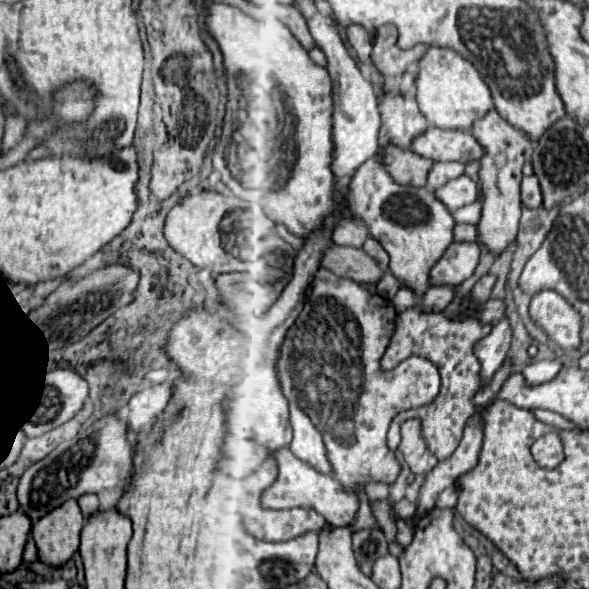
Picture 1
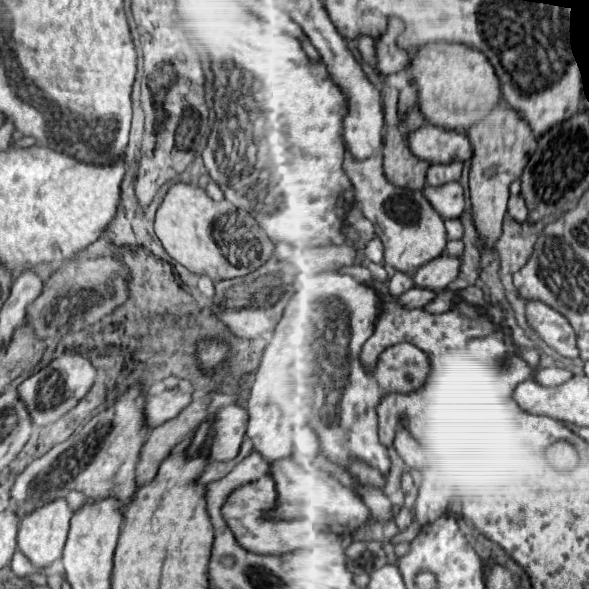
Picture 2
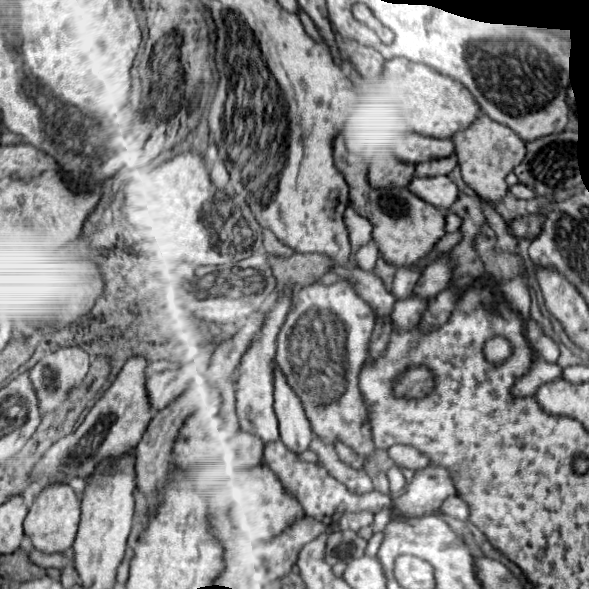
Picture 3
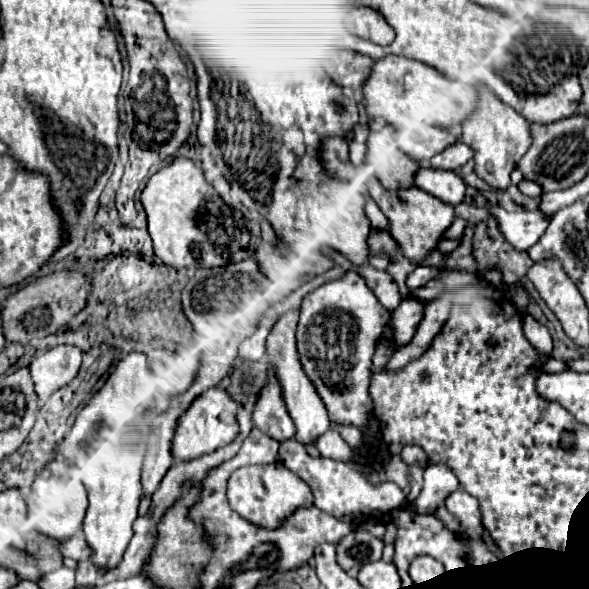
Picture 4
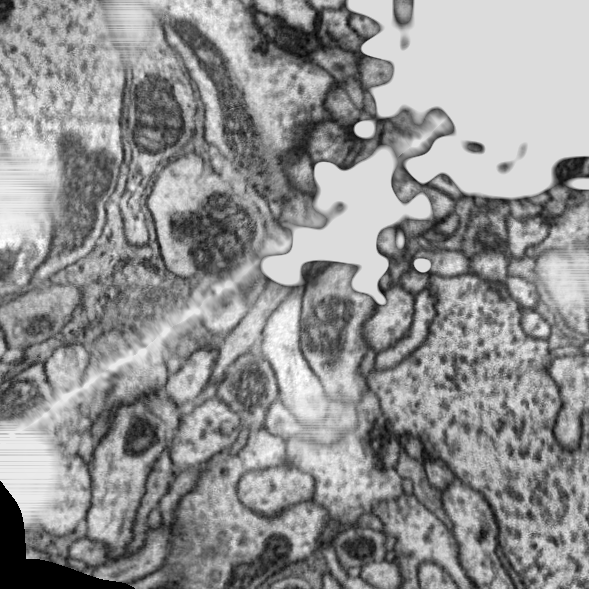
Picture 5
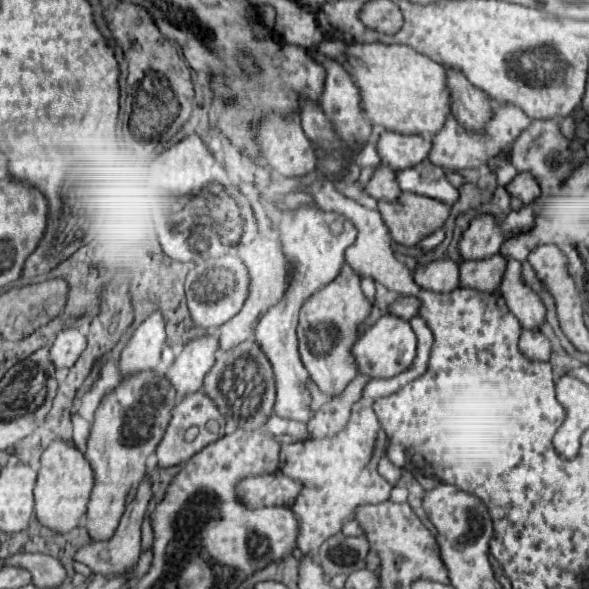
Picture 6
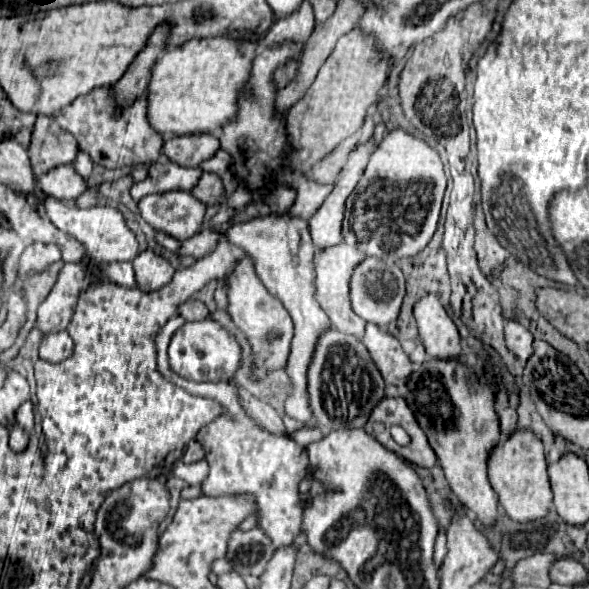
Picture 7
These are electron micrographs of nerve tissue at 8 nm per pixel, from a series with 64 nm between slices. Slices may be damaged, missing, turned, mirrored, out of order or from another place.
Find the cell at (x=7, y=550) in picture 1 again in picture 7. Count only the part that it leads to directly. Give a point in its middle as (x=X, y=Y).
(x=573, y=497)

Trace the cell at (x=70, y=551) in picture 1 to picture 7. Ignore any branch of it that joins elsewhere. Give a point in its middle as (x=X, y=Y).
(x=517, y=471)

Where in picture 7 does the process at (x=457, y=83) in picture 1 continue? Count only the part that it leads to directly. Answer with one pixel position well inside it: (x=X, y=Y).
(x=192, y=88)

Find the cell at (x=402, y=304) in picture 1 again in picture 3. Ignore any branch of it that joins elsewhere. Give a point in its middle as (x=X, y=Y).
(x=405, y=279)

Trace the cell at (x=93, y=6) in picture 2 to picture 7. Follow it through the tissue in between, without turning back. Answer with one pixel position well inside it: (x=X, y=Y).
(x=542, y=93)

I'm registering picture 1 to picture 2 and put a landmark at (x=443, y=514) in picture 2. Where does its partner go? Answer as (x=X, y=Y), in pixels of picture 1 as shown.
(x=437, y=509)

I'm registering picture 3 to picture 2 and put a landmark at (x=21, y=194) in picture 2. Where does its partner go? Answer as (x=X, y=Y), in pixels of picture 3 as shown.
(x=4, y=193)

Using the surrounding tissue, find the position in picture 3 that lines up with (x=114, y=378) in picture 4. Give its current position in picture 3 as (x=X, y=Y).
(x=121, y=373)

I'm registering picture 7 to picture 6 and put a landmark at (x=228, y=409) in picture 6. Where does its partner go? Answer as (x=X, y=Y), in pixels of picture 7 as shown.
(x=360, y=409)

